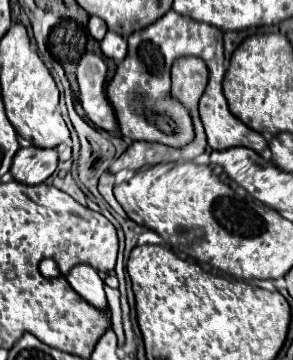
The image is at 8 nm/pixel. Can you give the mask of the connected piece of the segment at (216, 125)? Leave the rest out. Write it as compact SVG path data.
M206 86L200 98L200 114L206 126L208 146L212 150L246 146L256 152L262 152L268 146L262 134L248 128L228 110L228 102L222 94L222 86Z

